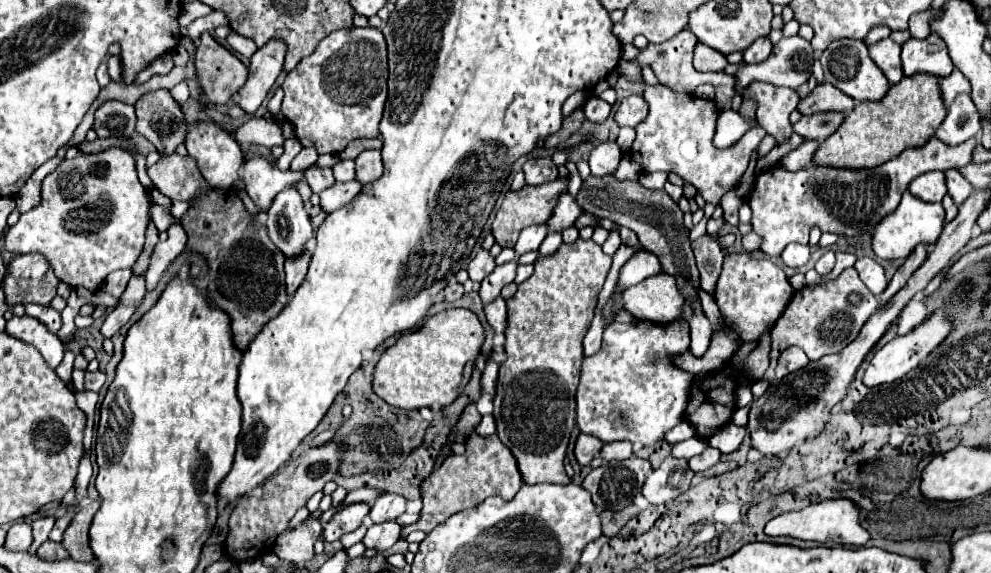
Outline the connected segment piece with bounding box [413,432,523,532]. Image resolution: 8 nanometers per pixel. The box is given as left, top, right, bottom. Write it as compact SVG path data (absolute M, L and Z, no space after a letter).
M471 434L467 440L465 454L449 456L443 466L421 484L421 496L423 496L423 510L421 518L415 526L415 530L431 532L437 524L445 522L449 516L471 508L485 500L487 496L501 496L503 500L511 500L515 492L521 488L523 480L519 474L519 466L515 456L511 456L511 450L499 440L499 436L491 434L487 438L479 434Z

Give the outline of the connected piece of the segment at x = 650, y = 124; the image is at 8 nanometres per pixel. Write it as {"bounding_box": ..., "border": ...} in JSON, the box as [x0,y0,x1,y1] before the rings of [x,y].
{"bounding_box":[617,60,765,206],"border":[[[621,60],[617,70],[633,86],[643,88],[641,96],[649,104],[647,118],[635,128],[637,138],[631,146],[633,160],[645,172],[677,172],[685,182],[693,184],[699,190],[705,202],[719,206],[723,194],[727,194],[745,174],[751,154],[765,138],[763,128],[753,126],[745,136],[741,136],[735,146],[719,150],[711,142],[715,134],[715,120],[719,114],[719,108],[713,100],[697,98],[693,94],[677,94],[671,92],[671,88],[667,88],[665,84],[647,84],[643,80],[643,64],[635,60]]]}

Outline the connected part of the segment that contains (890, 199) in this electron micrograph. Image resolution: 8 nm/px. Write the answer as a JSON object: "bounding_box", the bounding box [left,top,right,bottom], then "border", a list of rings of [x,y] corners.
{"bounding_box":[747,136,975,256],"border":[[[933,136],[921,148],[903,150],[897,158],[891,158],[877,168],[863,170],[813,164],[799,172],[789,172],[783,164],[775,164],[769,172],[761,172],[757,176],[753,192],[747,200],[753,210],[753,232],[763,238],[761,252],[779,256],[791,242],[809,244],[809,232],[813,226],[819,226],[821,232],[833,232],[841,238],[871,234],[875,224],[879,224],[883,216],[889,216],[899,206],[899,200],[913,178],[931,170],[943,172],[969,164],[975,144],[975,138],[971,138],[959,146],[947,146]]]}

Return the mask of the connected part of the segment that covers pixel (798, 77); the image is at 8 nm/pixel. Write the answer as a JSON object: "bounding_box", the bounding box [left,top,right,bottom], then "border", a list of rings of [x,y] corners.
{"bounding_box":[735,36,813,92],"border":[[[799,36],[781,38],[765,62],[747,64],[735,74],[737,90],[741,92],[753,80],[769,82],[773,86],[799,88],[811,78],[813,60],[813,48],[807,40]]]}

